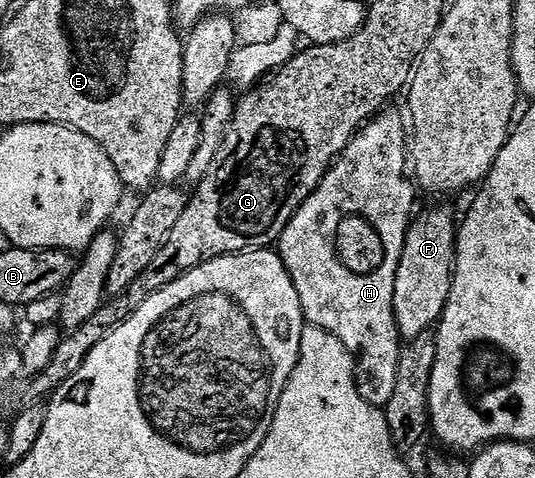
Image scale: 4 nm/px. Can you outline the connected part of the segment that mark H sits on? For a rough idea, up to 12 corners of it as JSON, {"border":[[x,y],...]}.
{"border":[[401,112],[360,128],[288,222],[305,320],[394,393],[417,188]]}

